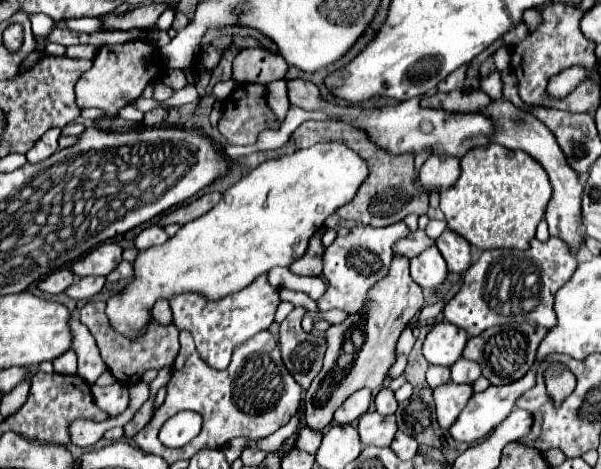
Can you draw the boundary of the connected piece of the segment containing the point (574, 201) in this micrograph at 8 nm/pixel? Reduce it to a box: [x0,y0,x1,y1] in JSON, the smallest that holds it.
[481,100,585,252]

